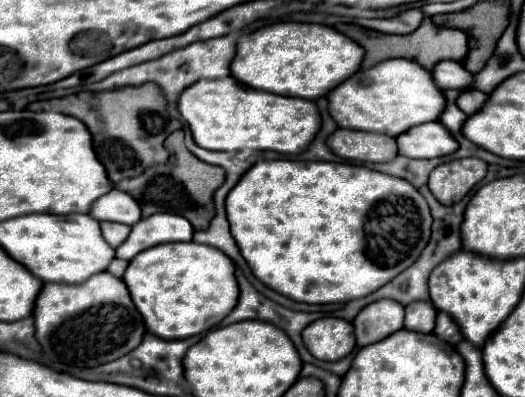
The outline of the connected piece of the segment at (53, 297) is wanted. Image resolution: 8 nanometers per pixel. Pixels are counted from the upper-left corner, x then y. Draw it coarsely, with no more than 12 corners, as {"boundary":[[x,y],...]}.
{"boundary":[[107,271],[45,283],[33,317],[47,359],[97,367],[145,335]]}

